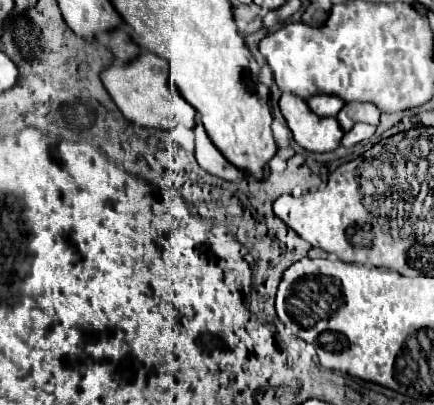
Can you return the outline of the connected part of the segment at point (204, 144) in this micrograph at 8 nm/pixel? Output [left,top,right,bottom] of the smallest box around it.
[193,119,245,181]

